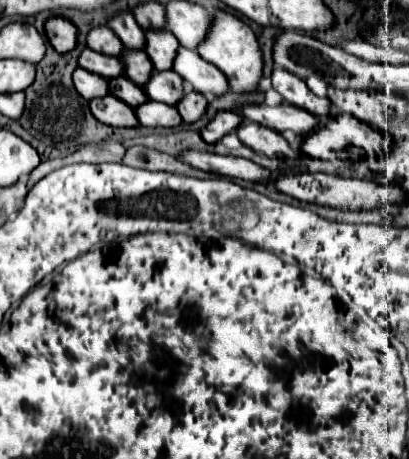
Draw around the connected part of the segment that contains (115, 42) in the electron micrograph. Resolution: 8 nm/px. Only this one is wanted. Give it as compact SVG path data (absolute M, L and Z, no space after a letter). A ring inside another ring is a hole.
M95 26L95 28L91 28L89 34L87 34L87 46L91 50L95 50L95 52L109 54L109 56L115 56L115 54L119 54L119 50L123 50L121 40L107 26Z

